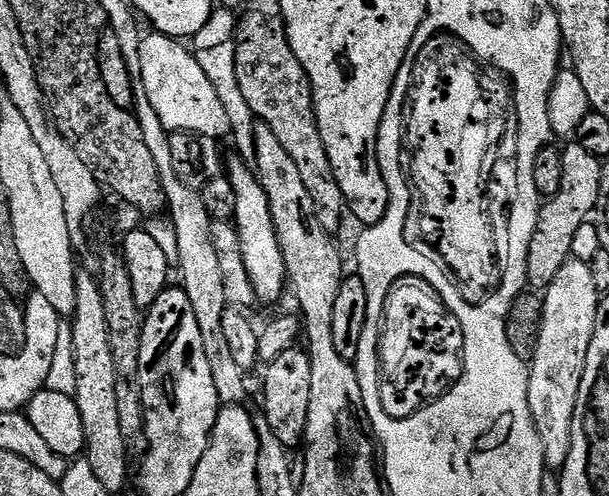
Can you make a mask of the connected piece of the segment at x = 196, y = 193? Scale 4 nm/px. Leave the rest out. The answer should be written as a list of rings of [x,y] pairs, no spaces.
[[[141,91],[136,92],[134,115],[141,127],[141,135],[145,135],[145,147],[153,154],[153,163],[157,163],[159,172],[159,188],[163,190],[169,210],[169,220],[173,231],[177,231],[177,277],[180,277],[181,287],[189,295],[189,303],[193,303],[193,313],[197,315],[197,325],[201,327],[201,339],[205,342],[205,355],[209,358],[209,367],[213,370],[213,384],[219,392],[220,402],[235,407],[247,397],[247,381],[245,371],[237,367],[233,359],[233,351],[229,348],[229,339],[225,339],[225,311],[229,308],[225,299],[225,283],[221,276],[221,263],[217,260],[217,251],[213,247],[213,231],[211,230],[211,216],[205,211],[202,192],[198,189],[191,189],[185,183],[181,183],[181,177],[173,167],[173,151],[171,150],[171,133],[161,123],[157,111],[153,111],[153,103]]]

